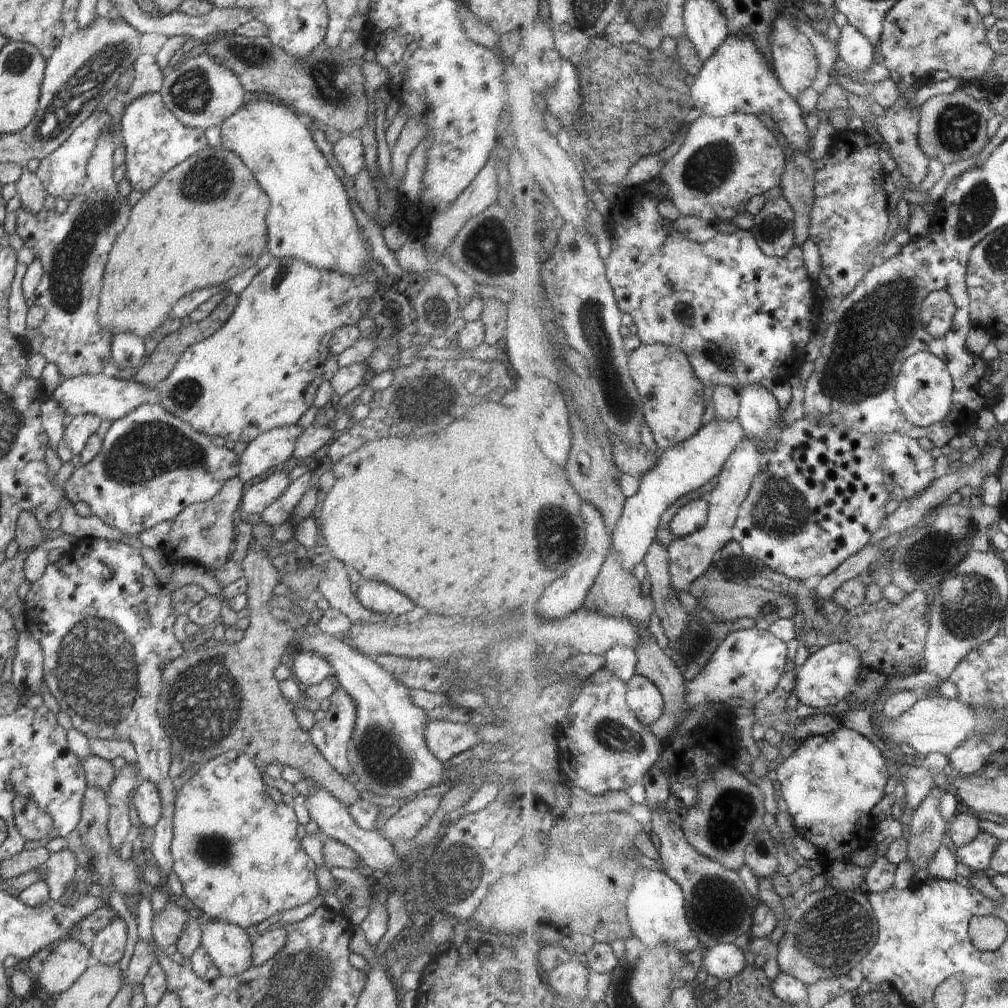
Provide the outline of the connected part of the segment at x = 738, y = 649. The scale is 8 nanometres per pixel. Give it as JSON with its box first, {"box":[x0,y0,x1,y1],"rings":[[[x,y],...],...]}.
{"box":[687,624,788,707],"rings":[[[762,624],[732,633],[716,650],[704,671],[694,681],[687,682],[690,707],[700,704],[702,696],[708,698],[708,703],[728,702],[736,697],[756,703],[765,700],[777,691],[782,676],[786,675],[788,654],[788,644]]]}

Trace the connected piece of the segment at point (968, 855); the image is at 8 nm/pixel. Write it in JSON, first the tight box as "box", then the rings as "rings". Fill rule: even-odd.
{"box":[954,832,1001,873],"rings":[[[982,832],[978,839],[966,847],[954,849],[958,862],[964,864],[972,870],[972,872],[983,873],[991,868],[994,854],[1000,848],[1001,840],[996,836]]]}

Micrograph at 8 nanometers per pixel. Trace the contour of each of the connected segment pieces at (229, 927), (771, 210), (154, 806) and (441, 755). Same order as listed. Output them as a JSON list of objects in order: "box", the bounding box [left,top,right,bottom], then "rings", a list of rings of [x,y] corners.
[{"box":[200,920,252,976],"rings":[[[224,920],[200,924],[201,946],[221,976],[238,976],[252,966],[252,931]]]},{"box":[752,195,797,258],"rings":[[[784,195],[774,196],[755,218],[752,229],[762,251],[772,257],[788,258],[797,246],[796,212]]]},{"box":[132,780,162,827],"rings":[[[142,780],[133,790],[132,802],[144,827],[154,827],[162,816],[162,798],[154,782]]]},{"box":[424,719,481,763],"rings":[[[427,719],[424,742],[430,754],[440,763],[444,763],[460,752],[474,748],[481,743],[481,739],[478,738],[477,726],[472,722],[460,724]]]}]

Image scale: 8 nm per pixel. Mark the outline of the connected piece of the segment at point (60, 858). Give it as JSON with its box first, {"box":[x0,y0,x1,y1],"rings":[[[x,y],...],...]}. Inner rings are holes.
{"box":[44,848,77,902],"rings":[[[67,848],[52,853],[44,866],[45,882],[49,889],[50,899],[62,902],[68,886],[74,881],[77,869],[76,858]]]}

